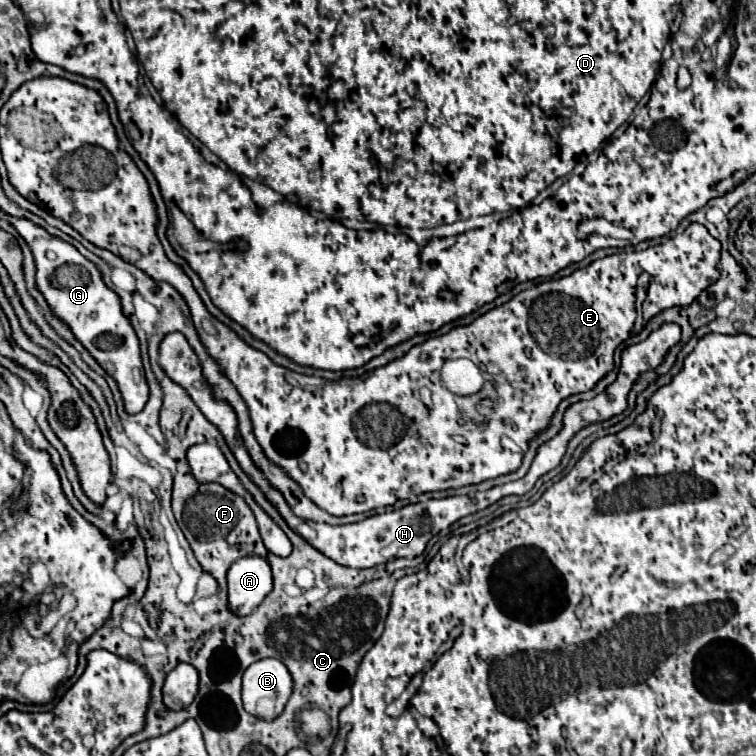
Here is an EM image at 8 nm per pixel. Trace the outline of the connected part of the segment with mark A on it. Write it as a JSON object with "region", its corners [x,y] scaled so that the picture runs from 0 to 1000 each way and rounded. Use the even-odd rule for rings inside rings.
{"region":[[[328,734],[302,755],[302,795],[315,813],[328,813],[360,782],[360,753],[349,737]]]}

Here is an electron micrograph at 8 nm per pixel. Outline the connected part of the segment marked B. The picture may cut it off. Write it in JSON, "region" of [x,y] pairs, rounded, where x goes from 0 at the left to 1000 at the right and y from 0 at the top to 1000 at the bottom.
{"region":[[[360,869],[333,877],[320,896],[323,938],[344,951],[365,951],[376,940],[386,914],[389,901],[384,888],[373,874]]]}

